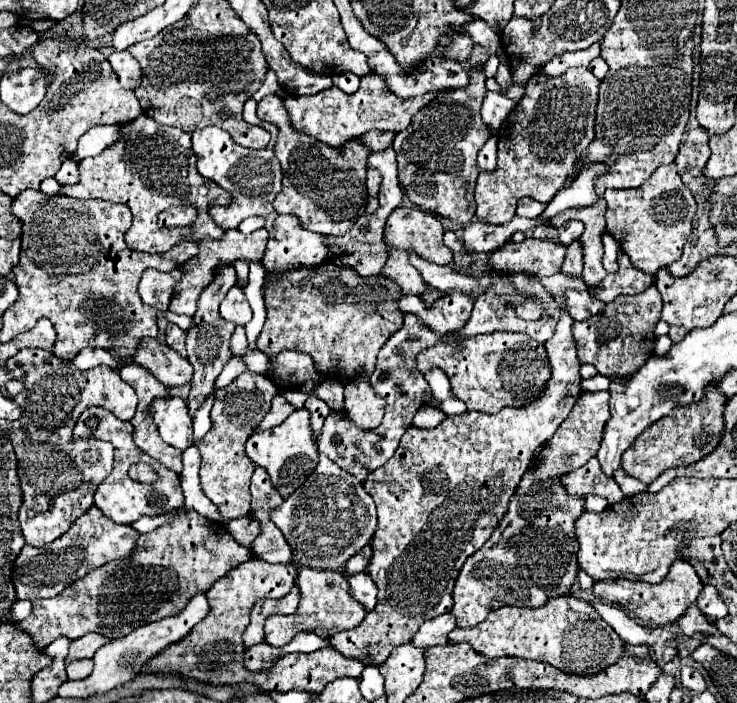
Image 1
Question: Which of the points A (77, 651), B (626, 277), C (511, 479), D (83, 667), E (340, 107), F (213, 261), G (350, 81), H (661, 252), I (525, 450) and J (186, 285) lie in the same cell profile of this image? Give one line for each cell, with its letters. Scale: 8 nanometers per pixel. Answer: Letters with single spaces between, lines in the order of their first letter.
A
B
C I
D
E
F J
G
H

